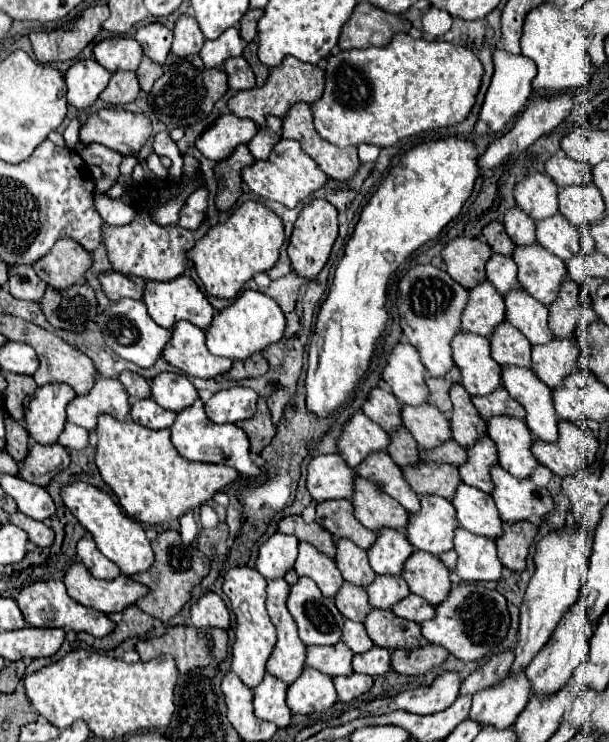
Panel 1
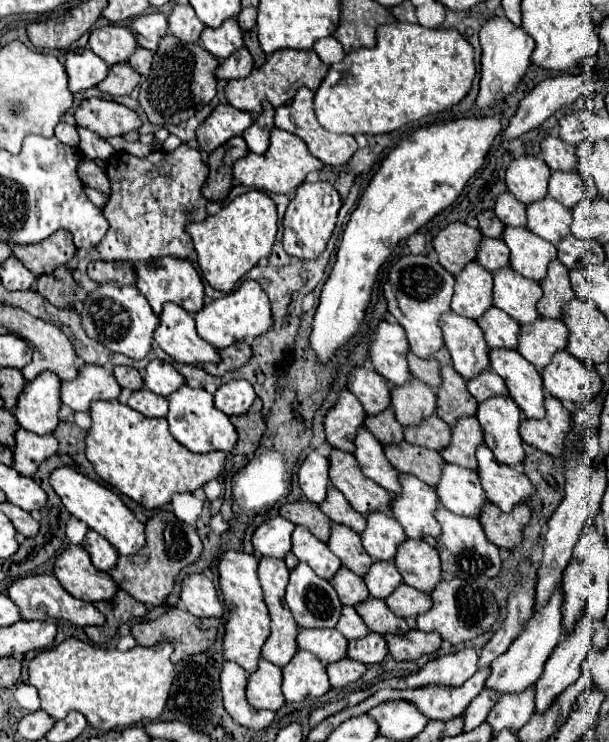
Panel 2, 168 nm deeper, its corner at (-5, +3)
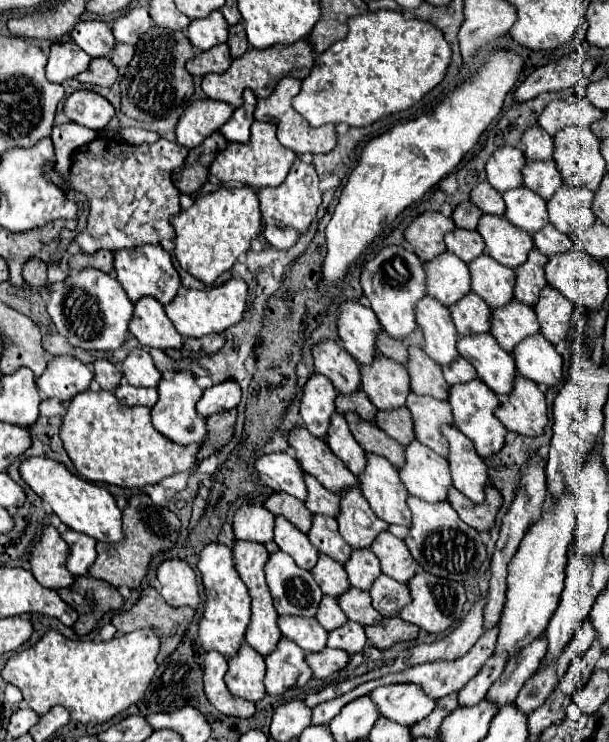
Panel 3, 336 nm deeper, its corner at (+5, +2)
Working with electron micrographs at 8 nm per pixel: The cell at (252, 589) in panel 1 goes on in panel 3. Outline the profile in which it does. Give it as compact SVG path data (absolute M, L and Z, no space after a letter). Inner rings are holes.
M210 542L202 548L198 570L204 584L204 608L198 620L198 640L204 650L216 650L224 656L232 656L244 642L246 626L250 624L250 594L246 584L238 578L232 562L232 550L220 542Z

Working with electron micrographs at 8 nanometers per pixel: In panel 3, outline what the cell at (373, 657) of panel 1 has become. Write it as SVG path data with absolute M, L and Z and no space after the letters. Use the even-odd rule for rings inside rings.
M346 622L342 628L328 632L328 646L330 648L340 648L348 654L358 654L362 652L366 644L366 634L362 624L358 622Z

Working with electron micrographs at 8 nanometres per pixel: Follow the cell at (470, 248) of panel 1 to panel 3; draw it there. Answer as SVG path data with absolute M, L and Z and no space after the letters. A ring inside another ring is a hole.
M424 212L412 220L412 224L404 230L406 242L414 248L414 254L428 262L430 258L442 254L446 250L444 246L444 234L452 232L456 226L452 218L442 216L440 212Z

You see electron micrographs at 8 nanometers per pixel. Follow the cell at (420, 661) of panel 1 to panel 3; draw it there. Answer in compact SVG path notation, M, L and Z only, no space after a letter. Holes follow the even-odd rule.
M392 616L392 618L382 618L380 624L364 626L364 632L366 632L366 638L372 646L386 650L394 642L414 640L418 636L418 626L408 624L398 616Z

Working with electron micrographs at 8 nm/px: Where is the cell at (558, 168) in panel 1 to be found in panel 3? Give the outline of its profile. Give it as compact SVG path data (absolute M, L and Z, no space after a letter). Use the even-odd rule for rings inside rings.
M532 126L522 134L522 144L526 146L524 154L528 160L550 160L554 152L554 140L540 126Z

